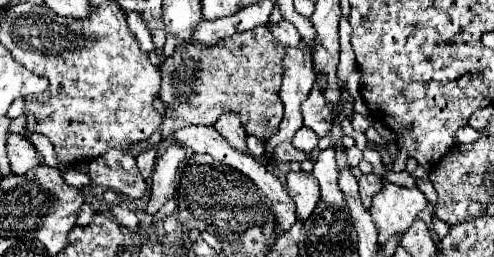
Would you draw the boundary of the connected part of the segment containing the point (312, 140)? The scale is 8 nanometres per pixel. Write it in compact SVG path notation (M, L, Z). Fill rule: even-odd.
M302 127L296 131L294 139L292 139L292 145L298 149L298 151L304 151L304 153L310 153L318 147L318 137L316 133L312 133L312 129L308 127Z

